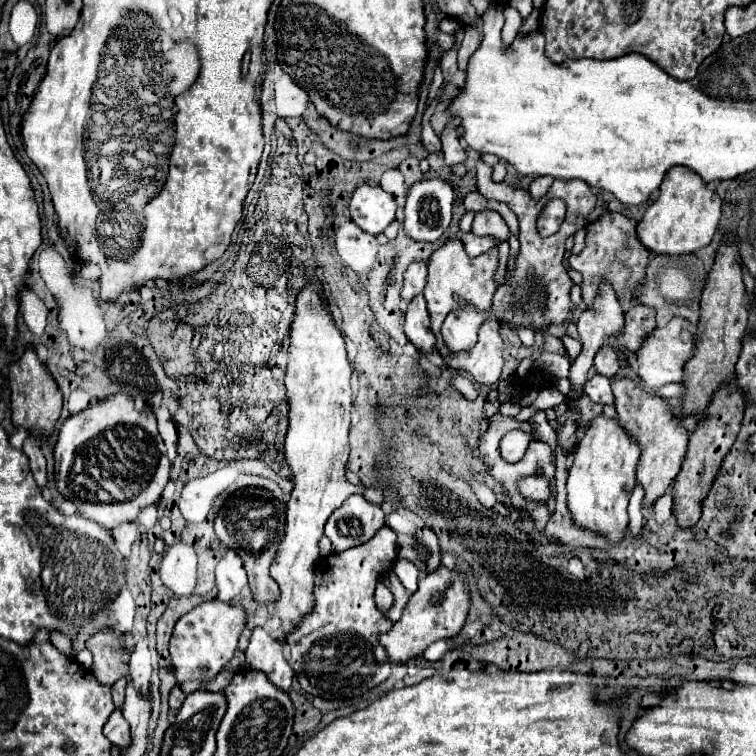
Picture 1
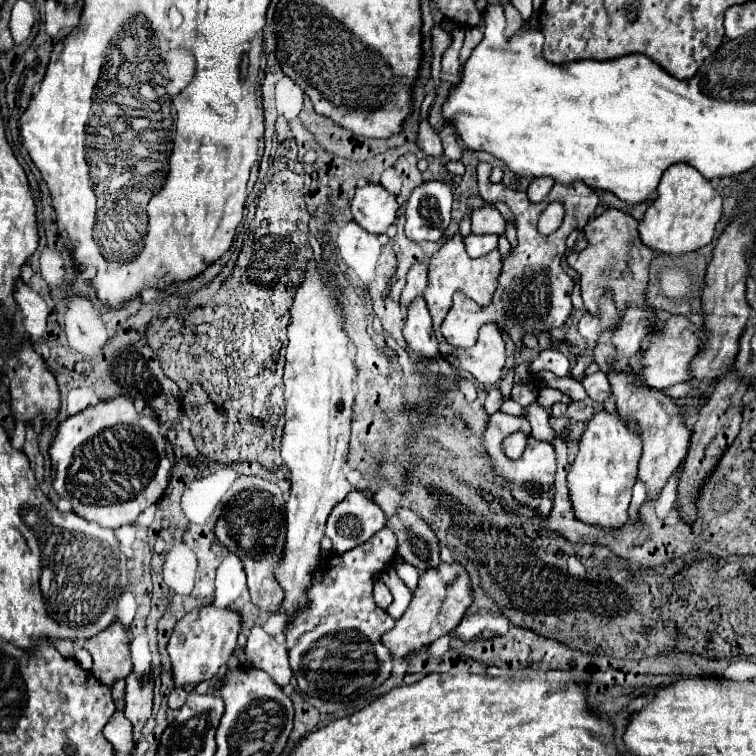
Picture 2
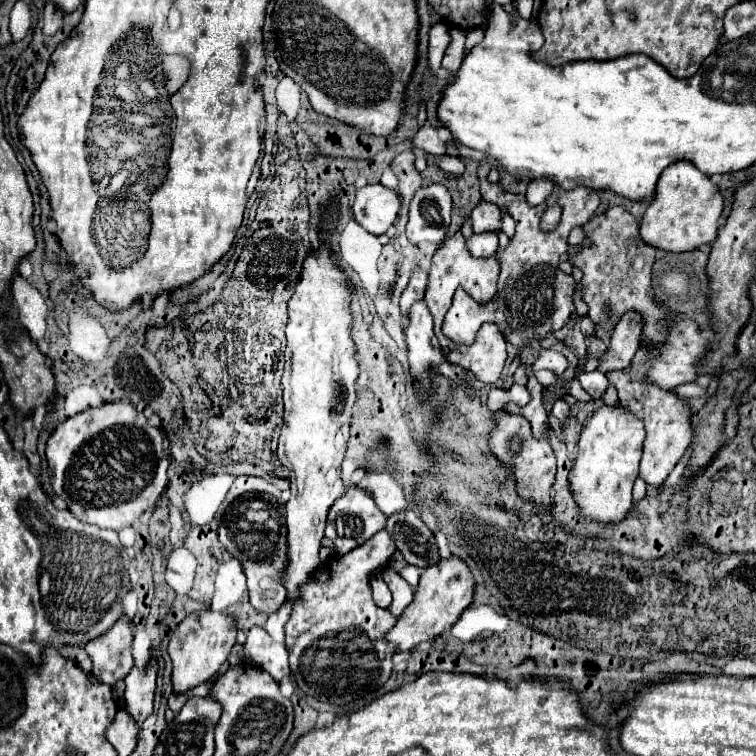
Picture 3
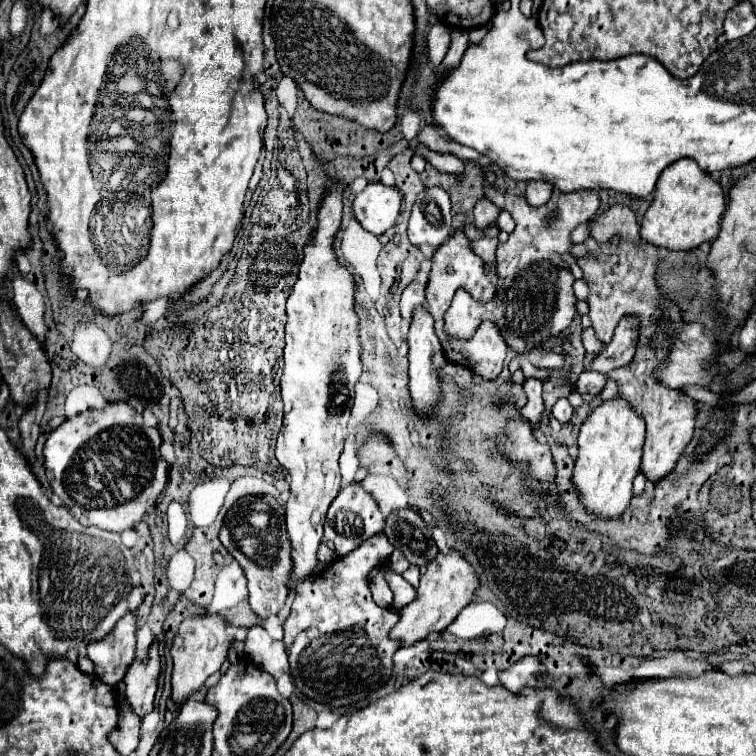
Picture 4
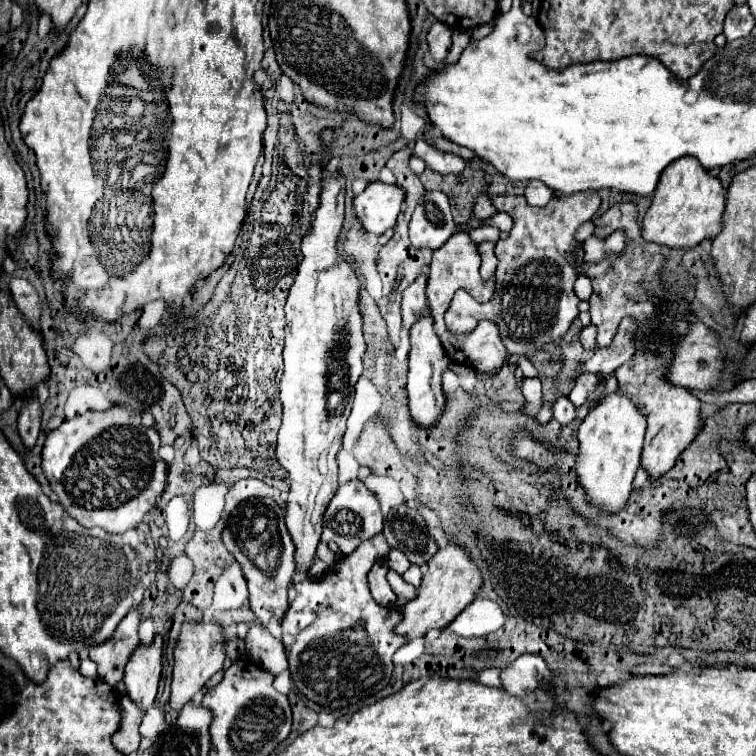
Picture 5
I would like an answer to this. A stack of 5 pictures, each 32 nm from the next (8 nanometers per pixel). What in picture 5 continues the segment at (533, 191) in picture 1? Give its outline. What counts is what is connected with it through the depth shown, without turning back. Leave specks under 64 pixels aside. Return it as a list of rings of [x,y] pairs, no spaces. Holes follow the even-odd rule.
[[[530,180],[528,186],[526,186],[526,192],[524,192],[526,202],[532,204],[532,206],[544,206],[544,204],[548,204],[548,200],[552,198],[552,194],[554,192],[548,190],[548,186],[544,186],[538,180]]]

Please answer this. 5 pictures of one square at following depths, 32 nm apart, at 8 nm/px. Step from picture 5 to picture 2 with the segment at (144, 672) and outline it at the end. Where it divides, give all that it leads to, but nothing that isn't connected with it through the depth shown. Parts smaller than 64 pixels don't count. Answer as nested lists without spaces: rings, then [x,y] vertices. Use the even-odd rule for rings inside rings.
[[[132,672],[126,678],[126,718],[134,724],[134,738],[136,744],[142,738],[142,728],[152,714],[152,690],[154,690],[154,678],[150,676],[146,682],[138,678],[136,672]]]

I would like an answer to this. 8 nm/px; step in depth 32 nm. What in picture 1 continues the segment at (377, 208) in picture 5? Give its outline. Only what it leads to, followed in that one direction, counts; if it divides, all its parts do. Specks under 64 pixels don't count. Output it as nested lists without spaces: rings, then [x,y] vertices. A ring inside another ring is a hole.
[[[358,186],[350,200],[352,220],[370,234],[382,234],[388,224],[396,220],[396,198],[382,190],[382,186]]]

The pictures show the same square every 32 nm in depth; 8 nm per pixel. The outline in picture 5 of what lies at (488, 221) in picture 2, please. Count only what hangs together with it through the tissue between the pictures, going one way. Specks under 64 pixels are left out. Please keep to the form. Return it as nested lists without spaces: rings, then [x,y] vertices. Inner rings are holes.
[[[484,192],[484,194],[480,194],[480,196],[476,198],[476,204],[474,204],[474,216],[480,218],[480,220],[484,220],[484,218],[490,218],[492,214],[496,214],[496,208],[492,206],[488,194]]]

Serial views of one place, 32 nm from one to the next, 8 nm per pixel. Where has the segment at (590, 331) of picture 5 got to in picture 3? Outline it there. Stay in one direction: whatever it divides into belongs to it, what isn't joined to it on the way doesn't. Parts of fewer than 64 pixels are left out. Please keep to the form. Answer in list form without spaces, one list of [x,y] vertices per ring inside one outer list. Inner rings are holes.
[[[584,336],[584,338],[586,338],[586,350],[588,350],[588,354],[590,354],[590,356],[600,358],[600,356],[606,352],[608,344],[606,344],[606,342],[602,342],[600,338],[596,338],[596,336]]]

